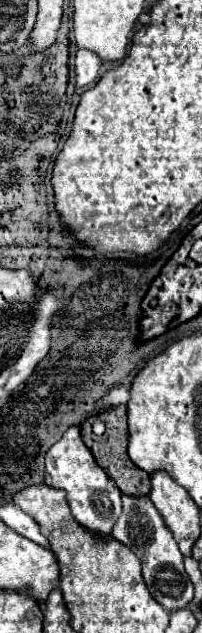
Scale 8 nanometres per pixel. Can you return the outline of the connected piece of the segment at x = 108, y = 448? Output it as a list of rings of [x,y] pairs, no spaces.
[[[118,405],[118,407],[110,407],[106,409],[104,413],[98,415],[100,421],[106,423],[106,433],[102,437],[94,435],[92,433],[92,423],[84,423],[82,425],[82,439],[86,443],[86,447],[92,451],[92,455],[96,457],[96,463],[108,473],[108,477],[116,483],[116,487],[130,495],[130,497],[142,497],[142,495],[148,495],[150,493],[150,475],[142,469],[138,469],[128,453],[126,453],[126,447],[128,447],[128,421],[126,421],[126,407],[124,405]]]

